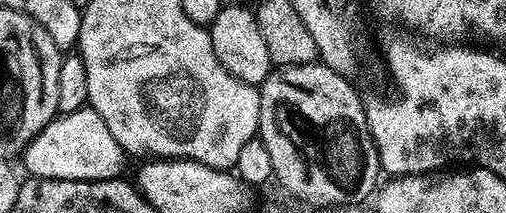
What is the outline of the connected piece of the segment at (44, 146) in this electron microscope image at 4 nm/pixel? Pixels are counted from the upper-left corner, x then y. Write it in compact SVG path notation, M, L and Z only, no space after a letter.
M82 107L73 113L56 115L29 141L21 156L22 170L37 179L76 179L77 181L101 181L118 179L124 174L125 152L117 137L109 133L109 125L101 121L101 113L90 107Z

